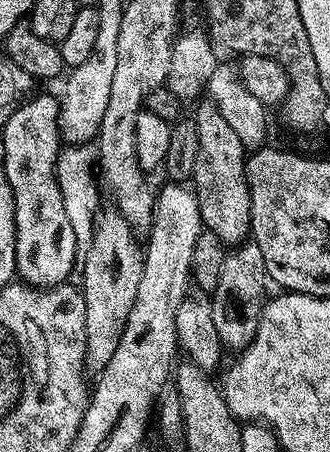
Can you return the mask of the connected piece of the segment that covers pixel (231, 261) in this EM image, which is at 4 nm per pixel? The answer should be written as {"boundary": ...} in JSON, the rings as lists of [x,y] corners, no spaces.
{"boundary":[[[245,241],[234,246],[224,256],[218,284],[211,292],[211,317],[215,321],[215,333],[219,333],[222,348],[244,348],[256,333],[257,321],[261,318],[263,300],[266,298],[265,283],[267,284],[267,276],[263,265],[263,253],[259,253],[257,243]]]}

